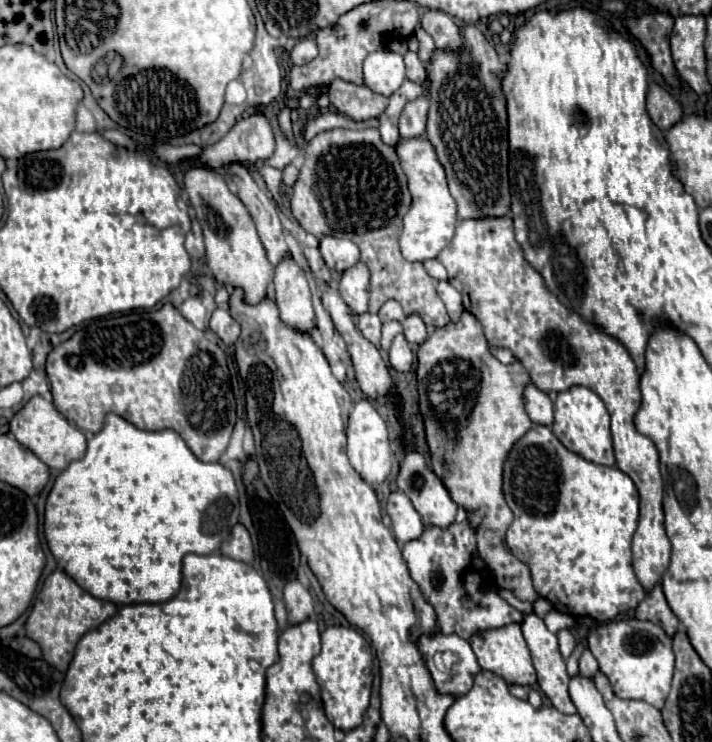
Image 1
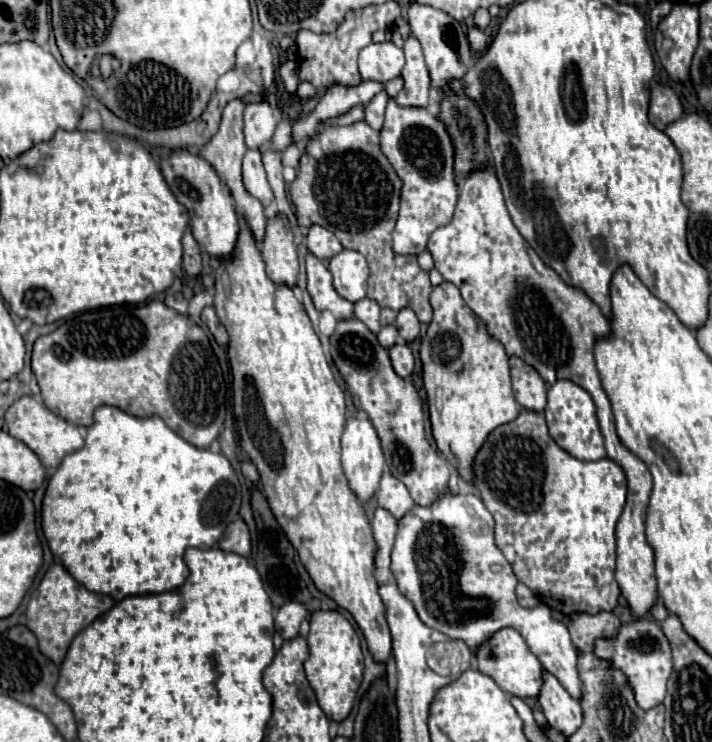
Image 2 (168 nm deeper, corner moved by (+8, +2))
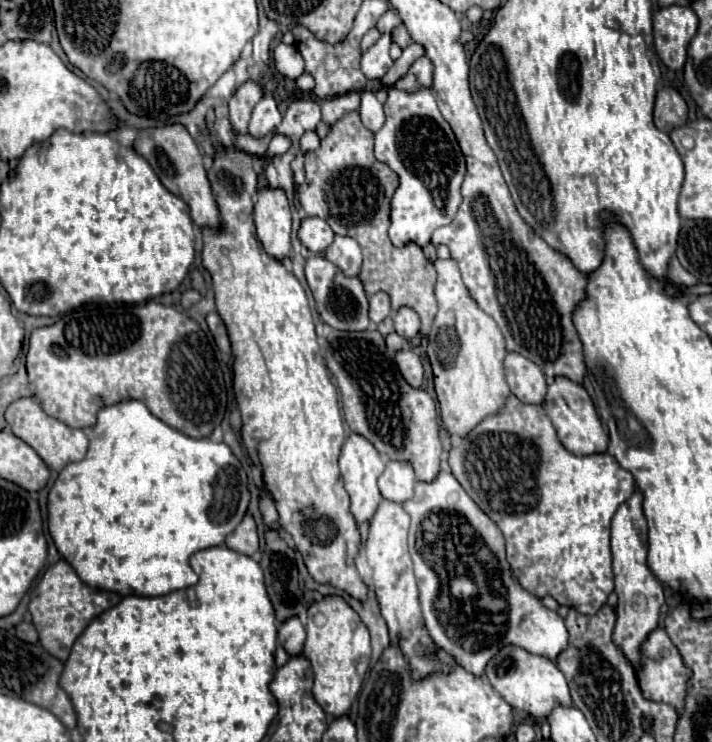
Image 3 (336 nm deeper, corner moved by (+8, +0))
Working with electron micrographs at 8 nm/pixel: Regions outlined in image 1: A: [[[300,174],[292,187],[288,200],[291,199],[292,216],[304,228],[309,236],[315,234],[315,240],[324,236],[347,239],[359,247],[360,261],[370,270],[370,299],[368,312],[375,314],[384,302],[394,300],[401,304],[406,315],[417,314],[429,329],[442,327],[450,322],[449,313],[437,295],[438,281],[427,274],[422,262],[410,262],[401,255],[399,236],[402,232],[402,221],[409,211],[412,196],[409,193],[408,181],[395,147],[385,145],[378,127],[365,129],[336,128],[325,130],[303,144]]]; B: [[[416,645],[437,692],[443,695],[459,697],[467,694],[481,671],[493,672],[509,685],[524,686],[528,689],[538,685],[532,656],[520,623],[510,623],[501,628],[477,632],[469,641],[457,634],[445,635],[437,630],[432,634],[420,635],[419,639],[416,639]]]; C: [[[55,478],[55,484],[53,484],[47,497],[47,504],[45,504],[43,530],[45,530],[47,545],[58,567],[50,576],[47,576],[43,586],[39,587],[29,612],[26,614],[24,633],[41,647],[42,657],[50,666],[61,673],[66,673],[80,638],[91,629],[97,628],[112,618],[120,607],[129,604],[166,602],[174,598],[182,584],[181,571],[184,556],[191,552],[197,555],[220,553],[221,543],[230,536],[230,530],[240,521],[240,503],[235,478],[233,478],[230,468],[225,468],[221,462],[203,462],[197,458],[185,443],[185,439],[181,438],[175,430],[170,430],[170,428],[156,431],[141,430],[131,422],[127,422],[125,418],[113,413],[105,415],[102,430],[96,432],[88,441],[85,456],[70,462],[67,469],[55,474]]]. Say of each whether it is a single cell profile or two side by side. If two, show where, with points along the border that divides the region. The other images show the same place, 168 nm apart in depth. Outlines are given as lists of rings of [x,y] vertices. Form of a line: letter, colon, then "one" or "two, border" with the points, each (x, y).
A: one
B: two, border (469, 641), (478, 665), (482, 670)
C: two, border (58, 567), (91, 594), (100, 599), (108, 599), (119, 607)

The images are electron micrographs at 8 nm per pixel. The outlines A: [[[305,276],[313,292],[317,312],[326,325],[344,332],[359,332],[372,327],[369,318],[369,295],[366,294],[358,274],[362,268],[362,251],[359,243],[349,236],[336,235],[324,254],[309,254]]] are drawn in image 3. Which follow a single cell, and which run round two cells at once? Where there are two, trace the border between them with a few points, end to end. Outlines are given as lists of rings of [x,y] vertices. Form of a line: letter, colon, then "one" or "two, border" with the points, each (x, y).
A: two, border (321, 255), (332, 261), (346, 274), (357, 275)

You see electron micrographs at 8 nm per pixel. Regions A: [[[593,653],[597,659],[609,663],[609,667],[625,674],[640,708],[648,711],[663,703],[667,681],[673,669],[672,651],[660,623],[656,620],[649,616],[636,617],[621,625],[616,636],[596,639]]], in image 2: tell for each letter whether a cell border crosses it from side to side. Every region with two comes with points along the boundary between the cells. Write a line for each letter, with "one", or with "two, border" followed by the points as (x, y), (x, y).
A: one

